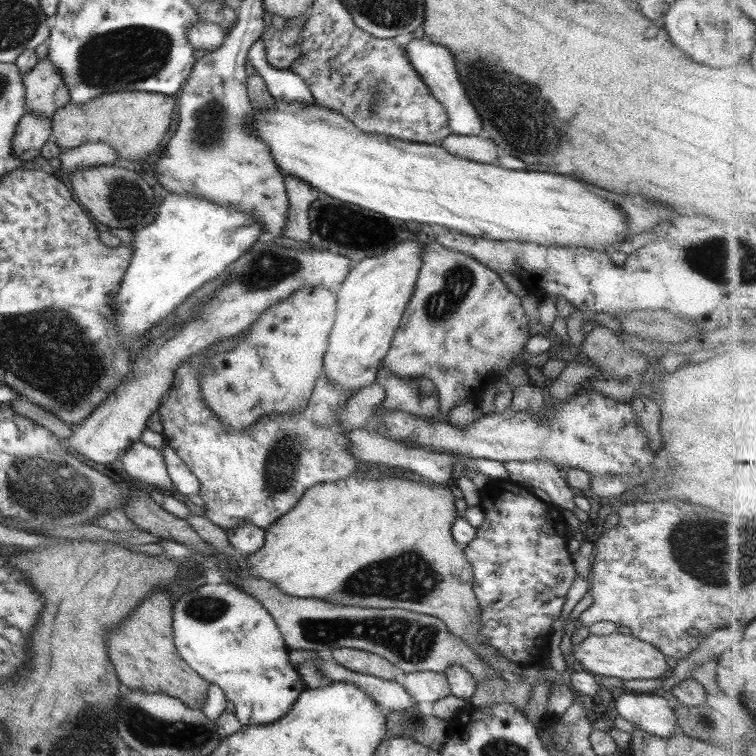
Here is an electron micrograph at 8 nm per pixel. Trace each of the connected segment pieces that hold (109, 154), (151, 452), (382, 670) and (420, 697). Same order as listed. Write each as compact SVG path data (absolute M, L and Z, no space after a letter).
M89 142L58 154L62 163L60 169L68 173L80 168L111 164L117 157L116 152L102 142Z
M137 440L121 454L118 462L128 479L157 486L160 492L173 489L159 449Z
M334 648L330 654L335 663L351 672L368 674L383 680L393 681L394 666L372 652L353 648Z
M407 672L402 687L416 702L437 702L450 695L450 686L443 673Z

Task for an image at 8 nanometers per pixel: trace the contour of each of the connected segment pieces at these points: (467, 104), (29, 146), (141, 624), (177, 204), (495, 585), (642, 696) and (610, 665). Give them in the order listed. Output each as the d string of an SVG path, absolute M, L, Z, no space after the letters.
M413 38L402 46L404 55L419 78L426 84L432 97L439 102L448 118L448 127L453 135L478 135L482 129L481 119L473 104L465 94L464 86L457 80L457 71L453 66L451 54L445 47L431 44L425 38Z
M23 113L18 118L10 140L11 154L21 162L31 162L39 155L40 148L52 134L50 118Z
M157 589L144 598L125 622L121 622L107 638L107 654L115 666L119 682L128 690L140 690L145 694L166 694L182 702L187 708L203 708L208 686L181 657L175 648L172 631L172 607L174 594Z
M187 193L167 194L151 223L134 233L132 257L112 300L122 339L136 338L207 281L223 275L264 230L255 217Z
M491 479L479 491L477 504L483 511L483 522L475 536L462 548L463 558L473 574L473 595L480 608L478 641L493 647L507 660L528 667L541 667L547 655L550 624L560 616L567 590L576 577L571 555L566 551L567 525L561 512L544 503L520 484L507 479Z
M636 692L623 693L614 700L618 716L652 736L667 738L678 730L676 718L668 700L658 695Z
M617 631L607 636L597 636L589 633L579 644L572 647L571 655L583 670L595 676L613 676L623 680L643 678L660 678L668 669L666 657L652 644L647 644L631 635L623 635Z

